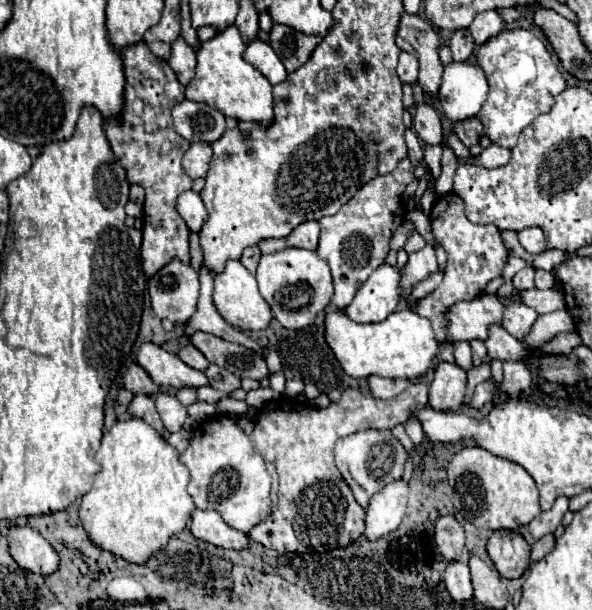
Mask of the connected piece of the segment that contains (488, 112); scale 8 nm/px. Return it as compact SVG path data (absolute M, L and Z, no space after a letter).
M523 28L503 30L499 36L487 40L477 52L477 64L489 80L489 96L479 112L479 120L491 142L503 148L513 148L523 128L539 114L549 112L555 96L567 86L557 64L551 60L547 46L531 30Z

